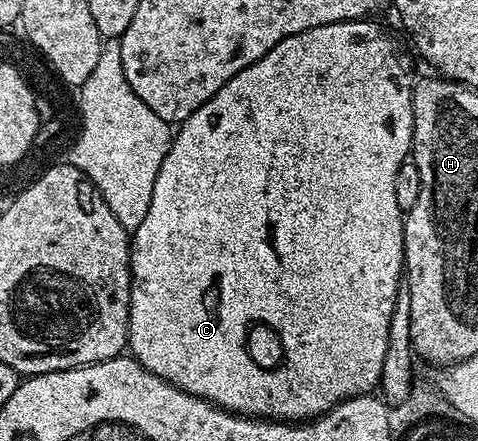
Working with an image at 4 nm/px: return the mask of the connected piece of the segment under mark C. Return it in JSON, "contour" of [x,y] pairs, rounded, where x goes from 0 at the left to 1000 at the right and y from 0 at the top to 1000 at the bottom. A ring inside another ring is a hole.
{"contour":[[[743,45],[738,50],[705,50],[703,54],[678,54],[661,63],[644,63],[626,77],[603,82],[573,102],[544,136],[536,136],[519,154],[510,154],[485,181],[452,209],[402,263],[393,263],[370,288],[362,306],[351,354],[343,354],[343,372],[335,372],[335,390],[326,399],[326,426],[318,426],[318,463],[310,463],[310,483],[293,506],[293,517],[276,524],[272,544],[272,723],[268,726],[270,810],[280,812],[310,844],[335,853],[351,871],[377,880],[412,902],[427,902],[433,912],[448,914],[485,939],[517,948],[552,948],[577,957],[636,957],[653,948],[665,948],[684,939],[688,930],[705,921],[718,902],[741,902],[749,893],[776,891],[793,873],[797,862],[797,834],[803,828],[803,803],[812,791],[814,726],[828,689],[831,662],[845,639],[845,478],[828,458],[828,395],[841,367],[851,365],[866,327],[866,188],[858,177],[858,159],[849,152],[849,132],[833,116],[833,104],[782,52],[782,45]],[[565,764],[565,821],[548,812],[548,794],[531,785],[538,766]]]}

